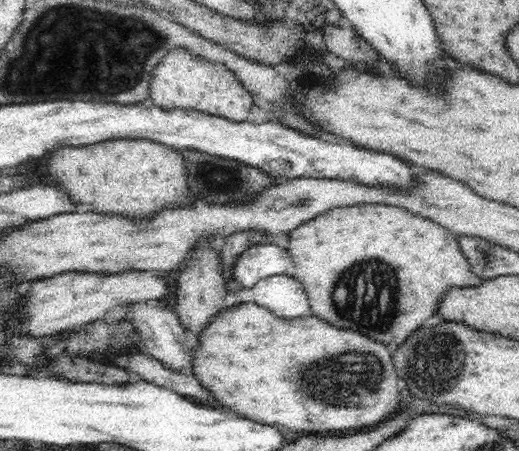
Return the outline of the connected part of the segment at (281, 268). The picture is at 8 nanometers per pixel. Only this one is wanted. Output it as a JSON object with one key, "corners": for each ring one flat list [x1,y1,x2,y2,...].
{"corners":[[270,241,268,244,246,248,236,258,231,274,244,289,250,290,259,280,289,273,290,265,291,258,287,249,280,248]]}

